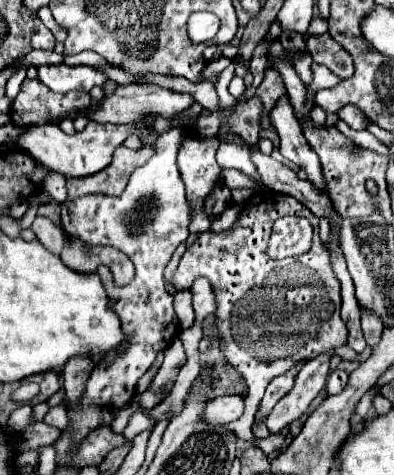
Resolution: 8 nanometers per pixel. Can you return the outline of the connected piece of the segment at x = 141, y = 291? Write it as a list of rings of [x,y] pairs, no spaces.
[[[160,146],[158,150],[160,152],[154,154],[144,166],[132,172],[128,186],[120,196],[86,194],[76,200],[62,202],[62,230],[66,238],[78,238],[88,248],[112,246],[124,252],[136,268],[134,280],[122,288],[115,286],[108,267],[101,265],[97,270],[110,296],[112,310],[122,322],[124,340],[120,346],[112,348],[100,358],[88,380],[82,406],[74,412],[68,412],[76,440],[82,440],[92,428],[110,424],[114,420],[114,416],[134,398],[138,378],[152,366],[158,352],[168,348],[176,336],[176,328],[180,330],[174,298],[166,292],[162,274],[178,244],[188,236],[192,206],[186,198],[186,188],[176,166],[174,148]]]

